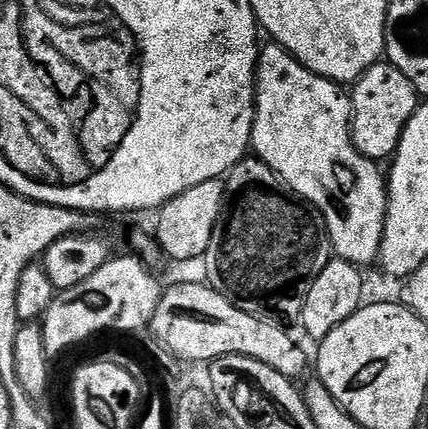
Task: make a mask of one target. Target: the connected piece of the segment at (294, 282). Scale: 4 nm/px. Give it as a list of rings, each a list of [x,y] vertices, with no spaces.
[[[248,155],[229,171],[220,218],[214,227],[210,247],[206,247],[202,258],[207,284],[214,291],[250,315],[292,327],[300,320],[314,279],[322,275],[322,267],[326,267],[333,257],[332,240],[328,238],[324,216],[305,197],[299,197],[266,162]]]

